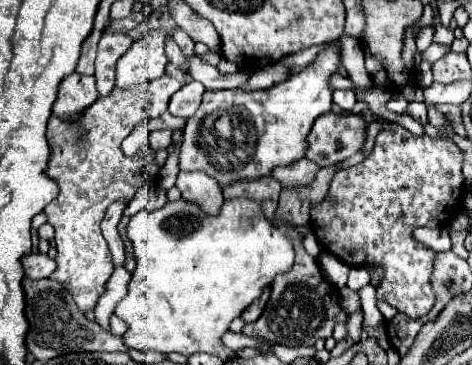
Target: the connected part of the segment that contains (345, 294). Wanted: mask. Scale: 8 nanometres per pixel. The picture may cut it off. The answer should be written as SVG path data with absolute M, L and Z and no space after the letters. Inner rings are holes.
M347 286L340 289L341 306L347 314L353 314L361 310L361 302L356 291L349 289Z

